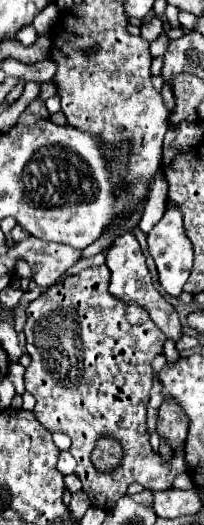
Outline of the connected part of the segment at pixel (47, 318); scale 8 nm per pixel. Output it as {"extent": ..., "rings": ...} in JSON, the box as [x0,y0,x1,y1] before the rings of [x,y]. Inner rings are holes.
{"extent":[24,264,186,508],"rings":[[[102,264],[86,268],[80,274],[70,276],[60,284],[54,284],[38,300],[28,304],[28,320],[24,326],[26,352],[32,358],[30,366],[24,372],[24,384],[26,392],[36,398],[36,406],[32,412],[44,428],[56,428],[58,432],[64,432],[72,438],[70,454],[78,462],[74,474],[80,478],[84,492],[90,496],[90,502],[98,508],[108,508],[112,502],[122,498],[132,482],[138,482],[148,490],[166,490],[172,486],[172,480],[178,474],[186,472],[184,452],[180,450],[178,456],[172,456],[170,464],[164,464],[160,454],[152,452],[146,432],[146,404],[154,378],[150,362],[162,352],[166,336],[162,336],[162,330],[158,330],[150,316],[146,316],[144,308],[126,304],[110,296],[108,282],[110,270],[106,264]],[[104,432],[120,438],[124,446],[124,458],[116,470],[100,474],[90,462],[90,452],[94,448],[94,442]]]}

